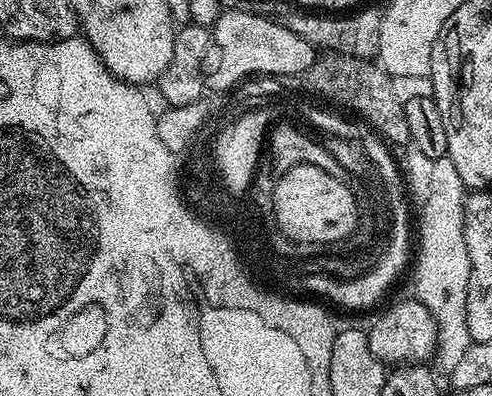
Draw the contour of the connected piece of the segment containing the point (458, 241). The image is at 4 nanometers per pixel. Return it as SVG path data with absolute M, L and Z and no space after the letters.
M439 157L434 161L431 168L430 176L430 195L427 195L422 204L419 206L420 209L420 226L418 224L414 229L414 264L411 266L410 273L412 271L412 285L416 288L416 293L414 293L415 300L422 303L422 307L426 307L426 311L430 311L430 315L434 315L434 323L436 324L436 355L434 358L434 369L437 374L440 375L451 375L454 371L455 365L461 361L463 356L466 355L466 351L472 344L474 344L472 336L470 335L470 327L466 325L466 291L468 290L468 284L470 283L470 254L466 251L466 235L464 234L464 199L466 196L466 190L462 179L458 175L458 170L454 168L454 163L446 157Z

